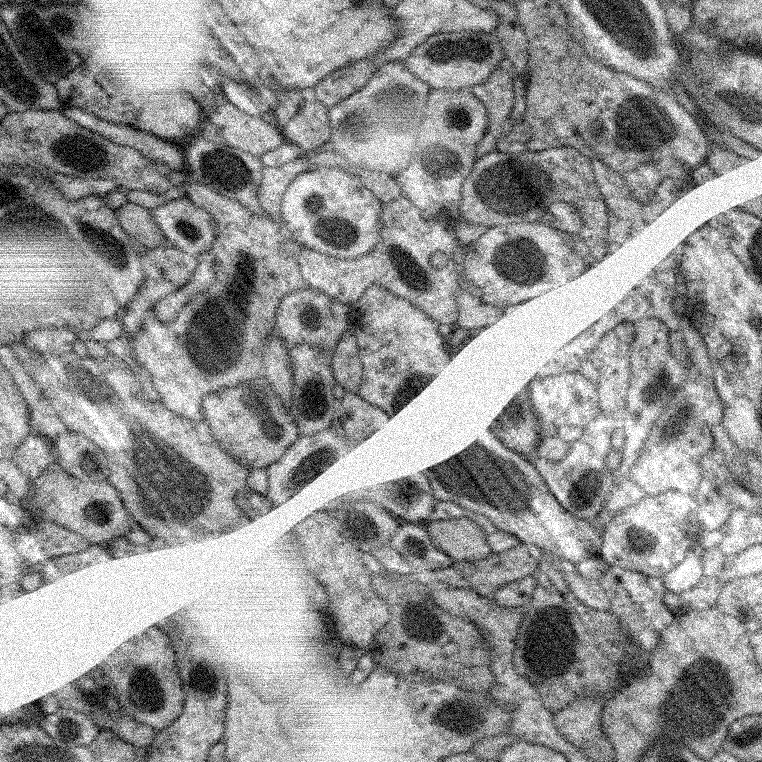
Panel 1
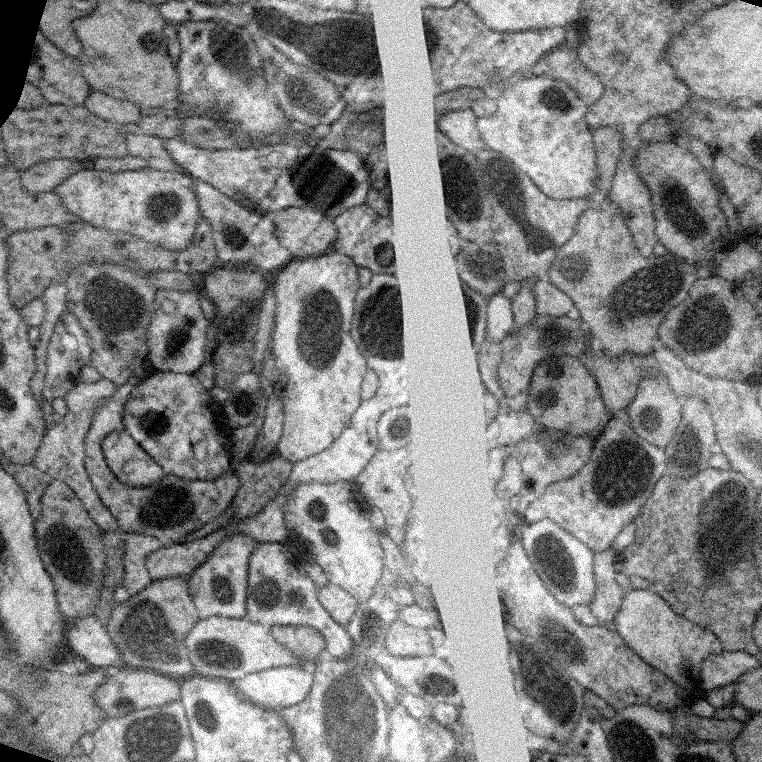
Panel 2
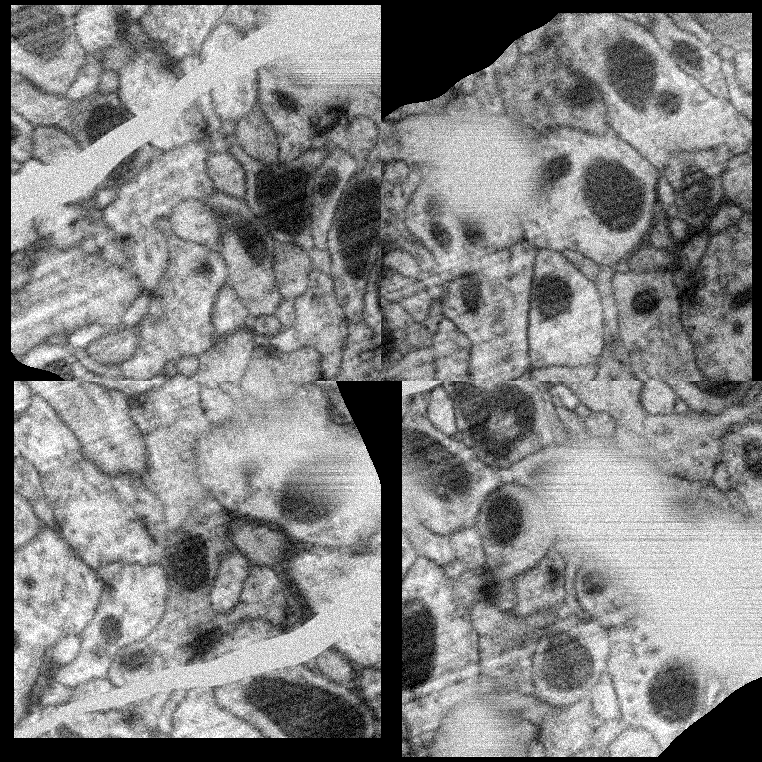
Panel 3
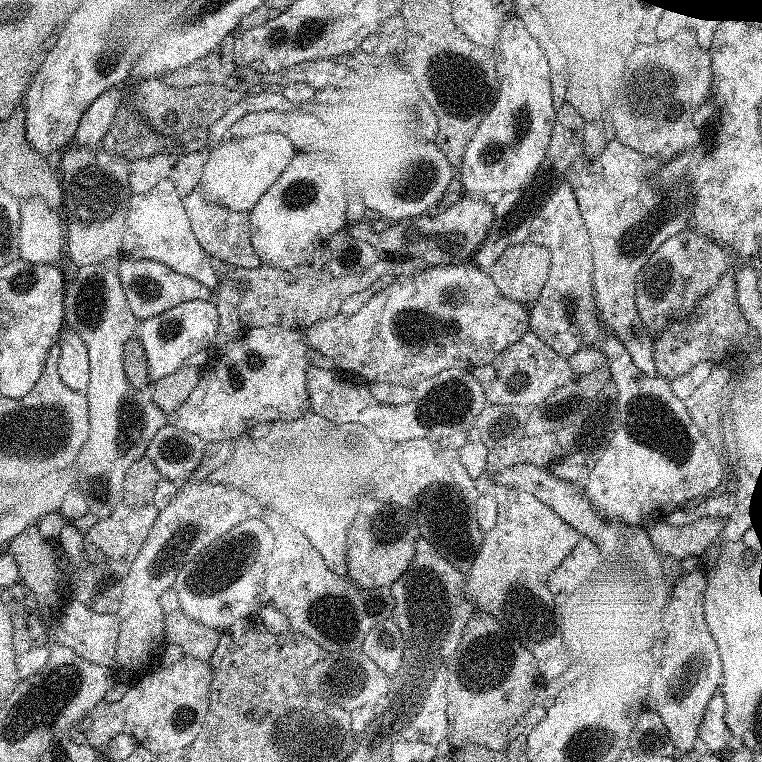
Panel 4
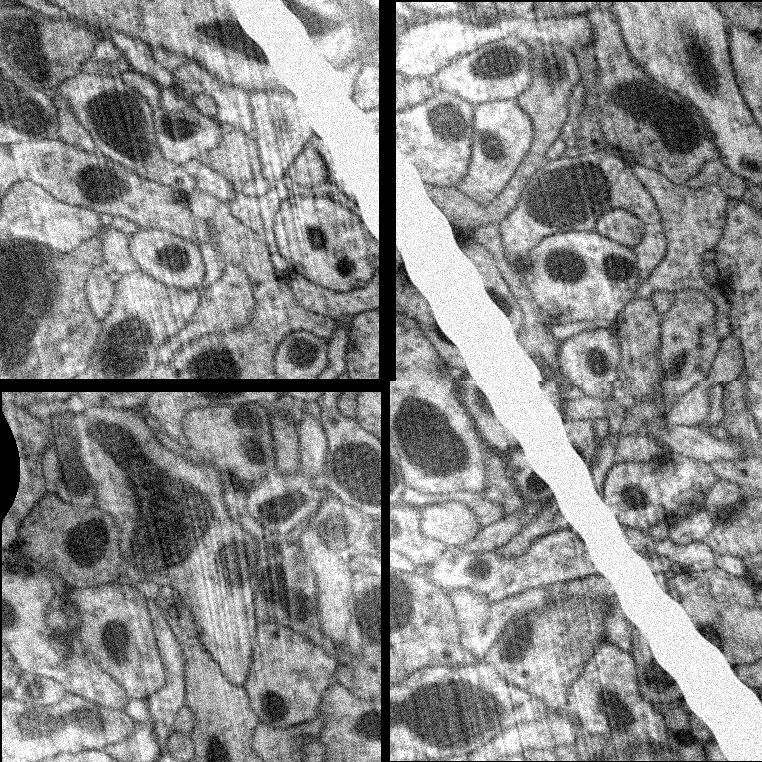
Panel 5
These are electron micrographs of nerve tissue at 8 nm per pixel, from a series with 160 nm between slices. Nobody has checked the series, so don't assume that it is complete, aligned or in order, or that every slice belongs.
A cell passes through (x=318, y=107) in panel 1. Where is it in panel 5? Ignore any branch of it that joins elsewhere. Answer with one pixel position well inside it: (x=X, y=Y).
(x=310, y=169)

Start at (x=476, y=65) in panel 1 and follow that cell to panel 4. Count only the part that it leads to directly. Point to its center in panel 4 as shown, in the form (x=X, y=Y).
(x=124, y=421)

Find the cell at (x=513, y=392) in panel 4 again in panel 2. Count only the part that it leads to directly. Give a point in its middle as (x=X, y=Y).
(x=376, y=241)

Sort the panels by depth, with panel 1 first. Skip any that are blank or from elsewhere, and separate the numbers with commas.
1, 5, 2, 4, 3

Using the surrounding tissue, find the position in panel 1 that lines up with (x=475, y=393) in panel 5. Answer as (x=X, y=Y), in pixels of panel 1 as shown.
(x=509, y=411)

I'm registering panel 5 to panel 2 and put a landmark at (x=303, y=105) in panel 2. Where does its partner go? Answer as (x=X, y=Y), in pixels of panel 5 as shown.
(x=503, y=646)

